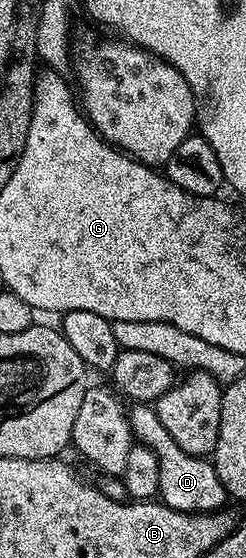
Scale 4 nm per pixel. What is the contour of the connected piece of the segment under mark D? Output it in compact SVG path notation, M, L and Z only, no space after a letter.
M135 404L127 410L127 418L131 421L131 431L138 445L149 448L153 456L157 456L159 481L158 501L164 506L186 514L208 514L214 510L224 509L228 505L229 495L215 471L214 461L198 458L189 452L184 452L169 436L165 424L157 416L154 405Z

